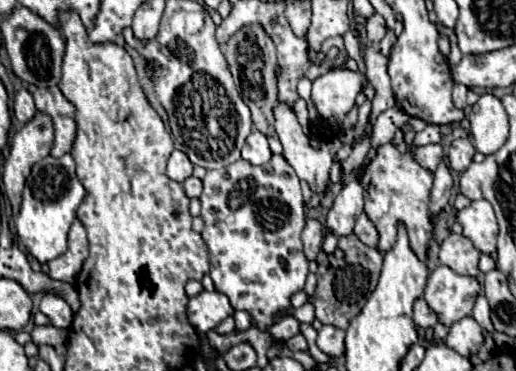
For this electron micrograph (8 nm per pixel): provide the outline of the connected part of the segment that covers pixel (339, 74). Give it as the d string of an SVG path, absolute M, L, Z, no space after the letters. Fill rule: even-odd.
M338 68L318 76L312 84L312 100L320 116L326 116L336 128L342 126L342 118L354 108L356 96L364 92L368 78L364 72Z

